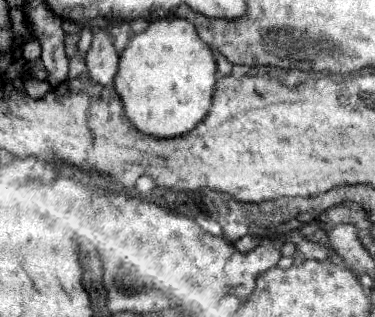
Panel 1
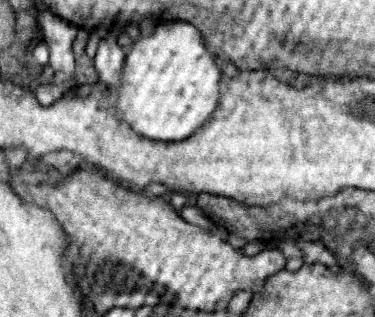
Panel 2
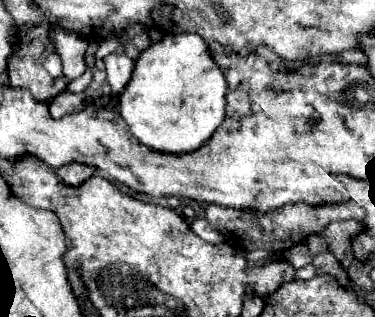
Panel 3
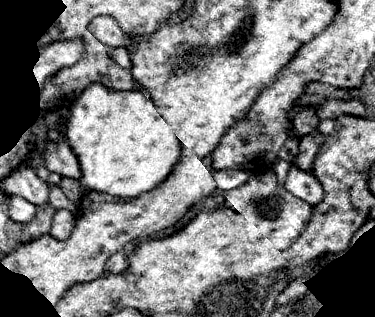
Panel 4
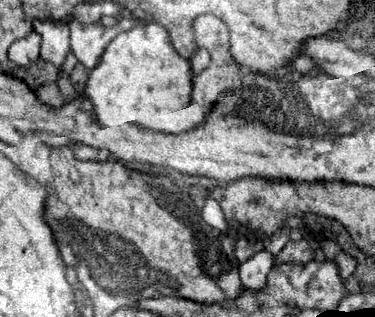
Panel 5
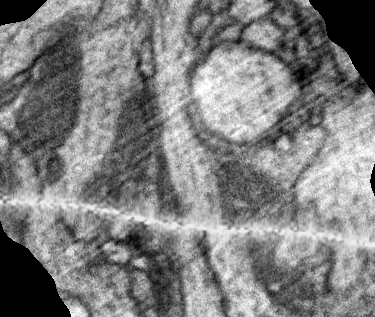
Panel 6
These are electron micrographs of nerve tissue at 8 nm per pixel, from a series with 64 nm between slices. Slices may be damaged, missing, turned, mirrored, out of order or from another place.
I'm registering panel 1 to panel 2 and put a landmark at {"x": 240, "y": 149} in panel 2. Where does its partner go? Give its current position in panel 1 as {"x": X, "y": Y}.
{"x": 232, "y": 144}

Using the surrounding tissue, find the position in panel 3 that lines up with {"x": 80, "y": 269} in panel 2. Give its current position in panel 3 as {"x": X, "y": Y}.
{"x": 90, "y": 282}

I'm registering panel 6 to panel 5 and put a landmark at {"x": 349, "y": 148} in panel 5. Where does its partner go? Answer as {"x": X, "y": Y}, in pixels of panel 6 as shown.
{"x": 255, "y": 295}

